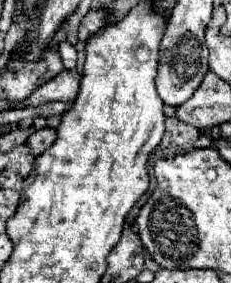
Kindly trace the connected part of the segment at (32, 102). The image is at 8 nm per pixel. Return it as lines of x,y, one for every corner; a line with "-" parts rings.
63,70
57,74
57,78
49,80
47,84
39,86
27,100
17,102
19,106
39,106
51,100
71,100
77,98
77,86
81,82
81,72
79,70

